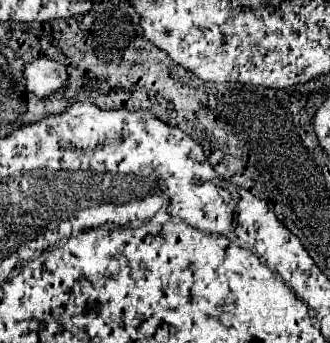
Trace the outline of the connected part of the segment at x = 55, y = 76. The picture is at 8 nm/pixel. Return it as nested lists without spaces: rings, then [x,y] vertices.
[[[38,58],[24,64],[24,80],[30,92],[44,98],[52,90],[62,88],[62,84],[66,82],[66,66],[50,58]]]

